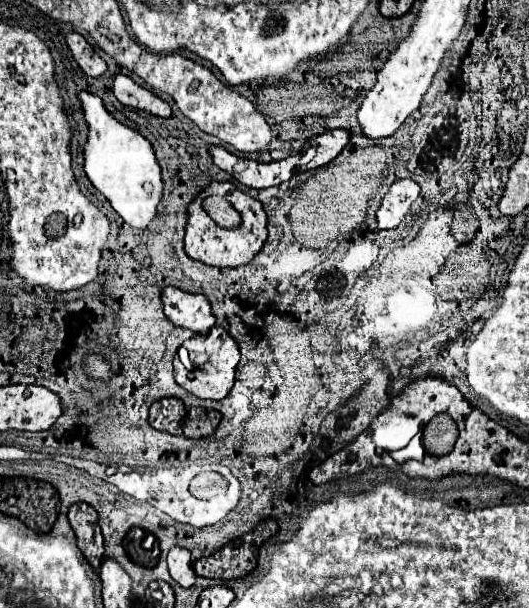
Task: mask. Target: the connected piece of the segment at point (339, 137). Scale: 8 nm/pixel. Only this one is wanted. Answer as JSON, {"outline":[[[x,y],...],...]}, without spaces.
{"outline":[[[333,129],[333,131],[325,131],[321,135],[313,135],[307,141],[305,149],[315,147],[317,153],[315,153],[315,159],[309,165],[303,167],[303,171],[305,169],[315,169],[315,167],[321,167],[321,165],[329,163],[331,159],[335,159],[341,153],[341,149],[347,143],[349,143],[349,131],[345,131],[345,129]]]}

